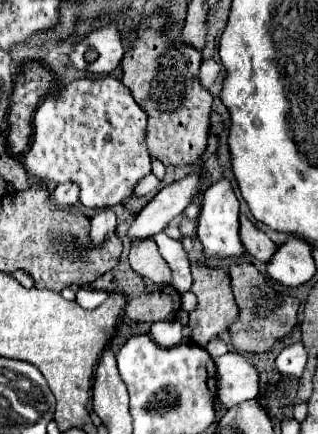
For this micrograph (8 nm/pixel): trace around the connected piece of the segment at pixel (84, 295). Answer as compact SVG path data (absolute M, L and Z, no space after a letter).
M82 287L76 293L76 301L84 309L96 309L98 305L102 305L106 301L106 297L108 297L106 291L96 291L96 289L88 289L88 287Z

